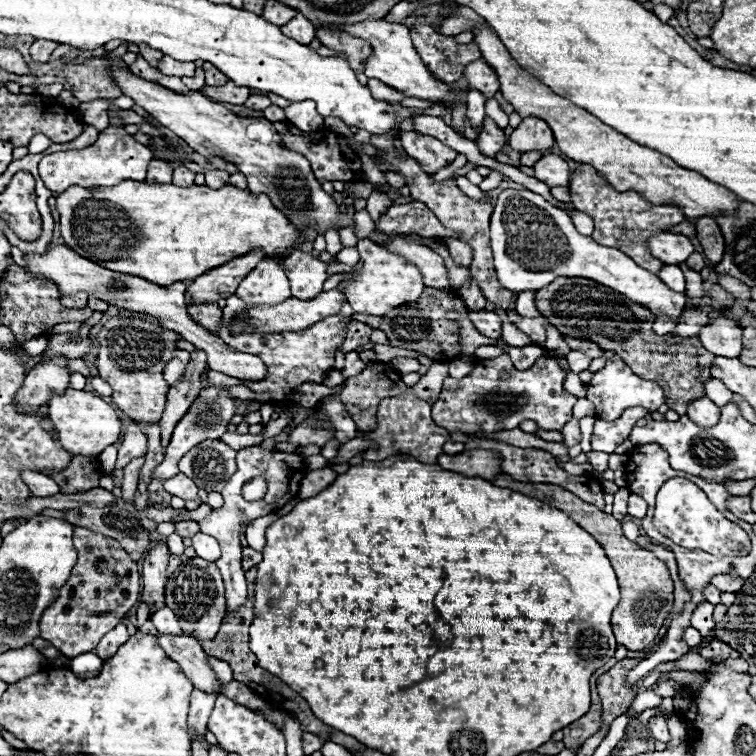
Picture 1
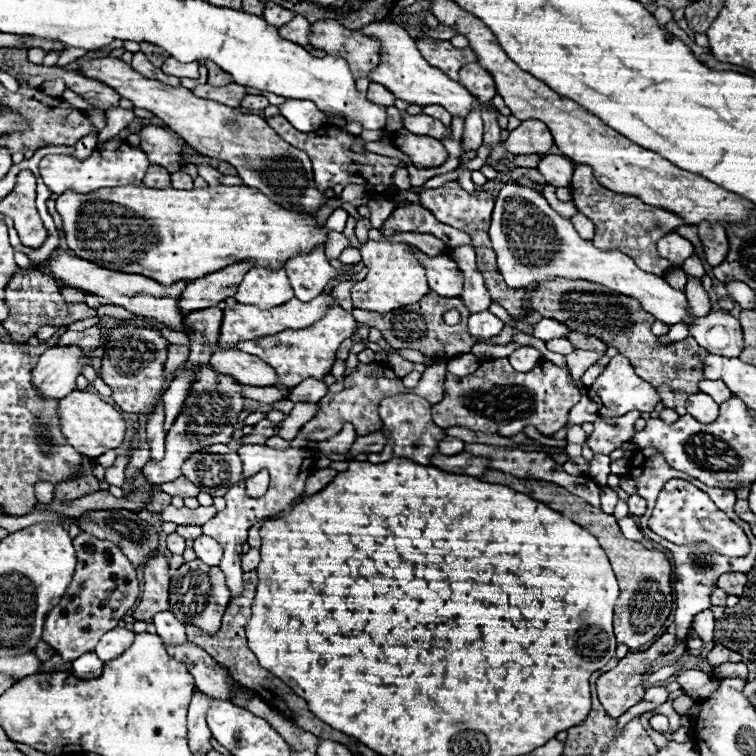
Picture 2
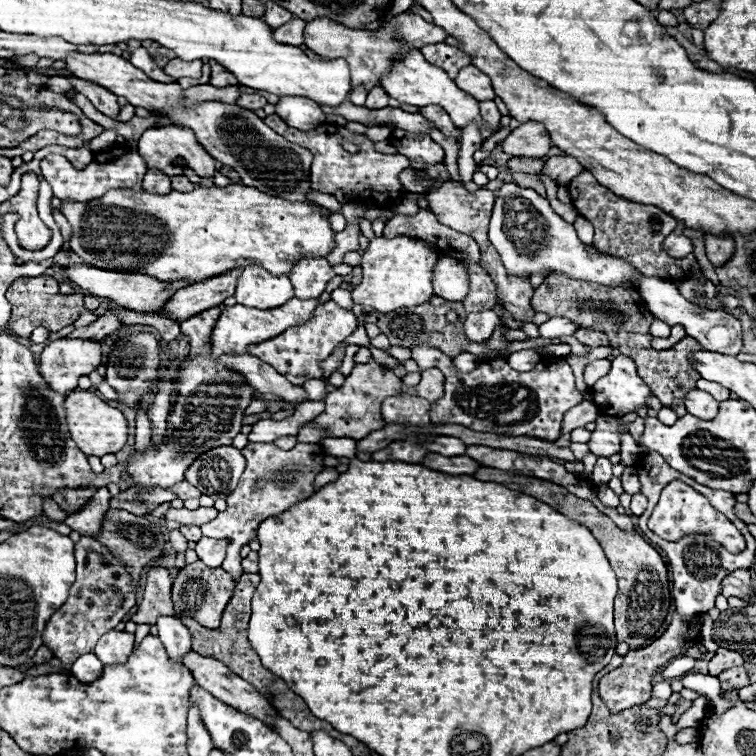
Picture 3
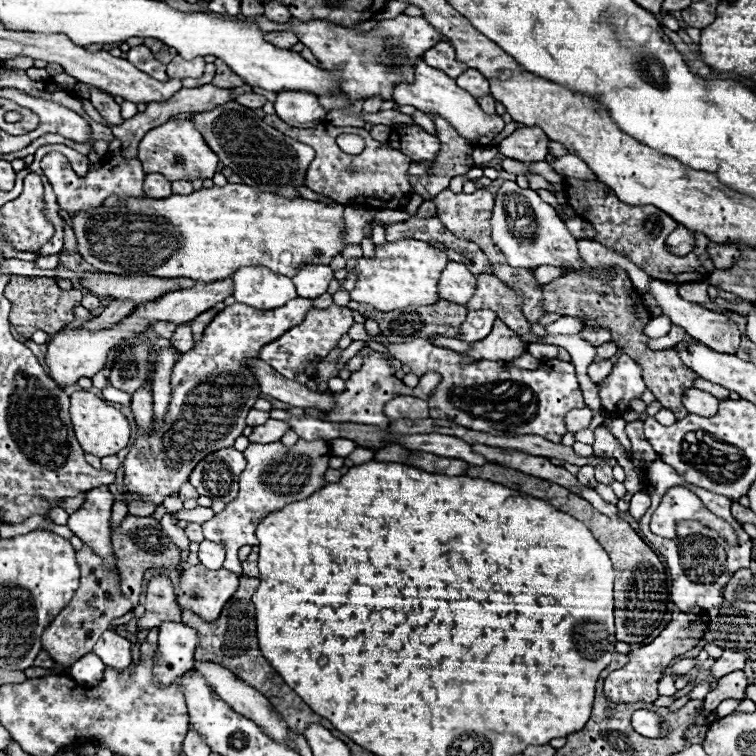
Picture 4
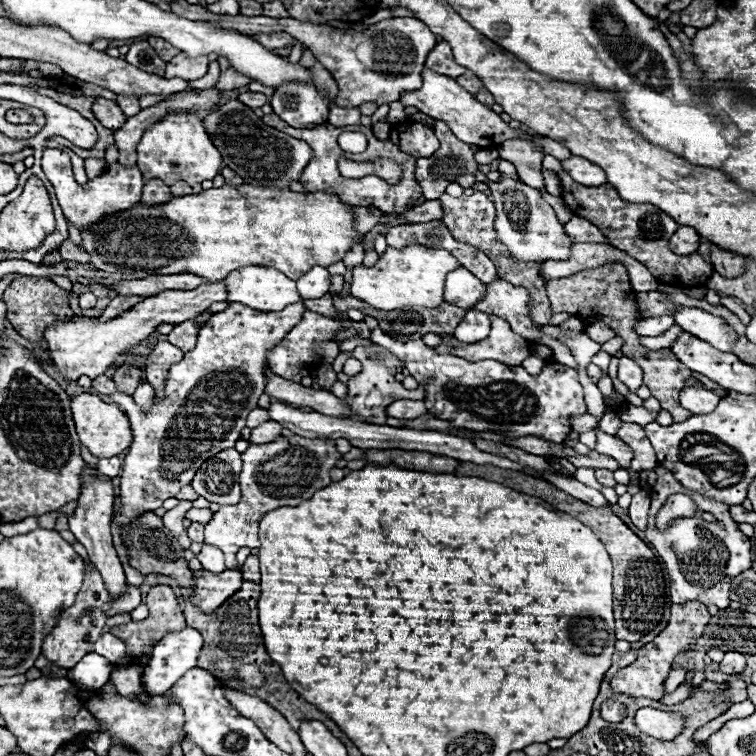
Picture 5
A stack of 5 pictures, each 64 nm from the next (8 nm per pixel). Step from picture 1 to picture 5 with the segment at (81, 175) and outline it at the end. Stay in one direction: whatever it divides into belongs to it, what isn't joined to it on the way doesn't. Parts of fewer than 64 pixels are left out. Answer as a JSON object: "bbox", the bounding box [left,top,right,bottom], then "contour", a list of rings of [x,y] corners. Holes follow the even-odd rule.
{"bbox":[42,148,144,230],"contour":[[[46,148],[42,156],[42,170],[46,178],[52,182],[56,198],[60,202],[60,208],[66,216],[66,220],[76,226],[78,230],[92,228],[96,222],[104,220],[104,216],[112,216],[112,212],[124,212],[124,208],[132,208],[132,204],[140,202],[144,178],[136,166],[124,168],[120,164],[112,164],[106,172],[102,172],[98,178],[78,184],[74,180],[74,174],[70,172],[70,158],[66,152],[56,148]]]}

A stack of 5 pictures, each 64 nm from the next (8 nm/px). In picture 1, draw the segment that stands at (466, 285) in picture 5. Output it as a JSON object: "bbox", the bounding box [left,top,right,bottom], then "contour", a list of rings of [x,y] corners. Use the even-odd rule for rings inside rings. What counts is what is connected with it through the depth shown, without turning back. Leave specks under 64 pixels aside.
{"bbox":[386,240,452,292],"contour":[[[406,240],[388,242],[386,248],[390,252],[398,252],[400,256],[408,258],[410,262],[414,262],[420,268],[426,286],[438,288],[438,290],[446,290],[446,292],[452,290],[452,286],[448,282],[448,270],[446,270],[444,258],[440,258],[430,248],[426,248],[426,246],[418,244],[418,242],[406,242]]]}

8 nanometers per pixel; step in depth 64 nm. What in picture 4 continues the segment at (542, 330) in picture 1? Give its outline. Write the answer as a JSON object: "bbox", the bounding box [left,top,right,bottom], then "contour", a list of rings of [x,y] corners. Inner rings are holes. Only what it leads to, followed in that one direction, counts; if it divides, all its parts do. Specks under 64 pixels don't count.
{"bbox":[546,316,584,334],"contour":[[[562,316],[554,324],[546,326],[550,334],[576,334],[580,328],[584,328],[584,324],[580,324],[580,320],[572,320],[570,316]]]}

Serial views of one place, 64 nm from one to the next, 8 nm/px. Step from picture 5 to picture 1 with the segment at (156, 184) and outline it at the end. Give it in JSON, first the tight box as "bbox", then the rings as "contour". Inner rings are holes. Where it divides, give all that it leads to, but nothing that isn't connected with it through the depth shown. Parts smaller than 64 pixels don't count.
{"bbox":[146,160,172,184],"contour":[[[152,160],[148,164],[148,174],[146,174],[148,184],[168,184],[172,182],[172,168],[164,160]]]}

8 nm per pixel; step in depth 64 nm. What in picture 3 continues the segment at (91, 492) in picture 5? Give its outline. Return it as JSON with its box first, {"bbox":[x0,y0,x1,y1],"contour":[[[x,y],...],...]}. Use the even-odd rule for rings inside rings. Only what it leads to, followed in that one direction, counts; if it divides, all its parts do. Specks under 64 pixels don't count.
{"bbox":[66,487,110,538],"contour":[[[101,487],[96,490],[96,494],[88,500],[88,504],[66,518],[66,524],[80,532],[80,536],[92,536],[96,538],[100,534],[100,528],[102,528],[102,520],[104,520],[104,512],[108,512],[110,508],[110,492],[107,487]]]}

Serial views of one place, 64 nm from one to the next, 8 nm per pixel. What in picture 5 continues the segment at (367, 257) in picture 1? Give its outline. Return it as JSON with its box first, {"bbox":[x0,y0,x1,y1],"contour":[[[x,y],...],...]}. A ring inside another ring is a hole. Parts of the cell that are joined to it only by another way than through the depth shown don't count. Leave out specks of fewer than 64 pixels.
{"bbox":[350,244,460,310],"contour":[[[420,244],[406,246],[404,250],[390,248],[380,256],[380,260],[372,268],[356,266],[350,294],[368,302],[376,310],[398,310],[406,306],[426,306],[438,308],[444,302],[444,280],[452,268],[460,266],[460,262],[448,250],[434,250]]]}

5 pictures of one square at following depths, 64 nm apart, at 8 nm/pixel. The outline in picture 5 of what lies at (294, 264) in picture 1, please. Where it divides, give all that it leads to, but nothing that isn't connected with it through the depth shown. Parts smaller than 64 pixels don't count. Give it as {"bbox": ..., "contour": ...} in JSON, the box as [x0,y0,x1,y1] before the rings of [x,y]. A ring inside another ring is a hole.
{"bbox":[298,266,330,300],"contour":[[[314,266],[306,274],[302,274],[298,280],[298,292],[304,300],[316,300],[322,298],[330,288],[330,274],[324,266]]]}

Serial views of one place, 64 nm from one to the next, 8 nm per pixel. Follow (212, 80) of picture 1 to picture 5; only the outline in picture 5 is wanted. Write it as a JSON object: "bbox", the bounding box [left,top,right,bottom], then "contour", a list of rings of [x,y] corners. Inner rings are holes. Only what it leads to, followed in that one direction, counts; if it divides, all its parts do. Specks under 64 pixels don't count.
{"bbox":[216,56,252,90],"contour":[[[222,56],[218,58],[220,64],[220,80],[216,84],[218,90],[234,90],[234,88],[242,88],[248,86],[252,80],[248,80],[248,76],[236,72],[236,68],[232,68],[232,64],[228,64],[228,60],[224,60]]]}

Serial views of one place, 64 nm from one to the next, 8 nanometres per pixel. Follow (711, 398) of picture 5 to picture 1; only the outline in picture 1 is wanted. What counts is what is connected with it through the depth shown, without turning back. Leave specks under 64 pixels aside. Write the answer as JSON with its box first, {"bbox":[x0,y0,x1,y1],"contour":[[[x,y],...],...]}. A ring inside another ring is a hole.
{"bbox":[688,396,720,428],"contour":[[[700,396],[688,404],[688,416],[694,424],[700,424],[702,428],[710,428],[718,422],[720,408],[708,396]]]}

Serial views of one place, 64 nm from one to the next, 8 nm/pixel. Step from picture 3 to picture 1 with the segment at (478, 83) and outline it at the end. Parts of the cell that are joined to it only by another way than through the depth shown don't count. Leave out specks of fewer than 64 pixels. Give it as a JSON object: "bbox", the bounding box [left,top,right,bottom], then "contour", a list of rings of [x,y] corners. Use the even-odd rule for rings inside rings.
{"bbox":[464,60,500,100],"contour":[[[476,60],[476,62],[468,64],[464,68],[464,76],[468,80],[468,88],[482,92],[486,100],[492,98],[500,90],[496,72],[486,62],[482,62],[482,60]]]}

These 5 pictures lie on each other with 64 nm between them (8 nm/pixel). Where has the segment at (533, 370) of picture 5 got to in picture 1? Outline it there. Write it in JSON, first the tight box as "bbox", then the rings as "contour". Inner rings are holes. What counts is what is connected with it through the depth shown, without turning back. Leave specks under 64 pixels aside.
{"bbox":[497,341,542,370],"contour":[[[502,341],[498,342],[497,346],[508,352],[508,356],[512,358],[512,364],[514,364],[516,370],[528,370],[528,368],[532,368],[532,364],[542,356],[542,348],[540,346],[514,348]]]}

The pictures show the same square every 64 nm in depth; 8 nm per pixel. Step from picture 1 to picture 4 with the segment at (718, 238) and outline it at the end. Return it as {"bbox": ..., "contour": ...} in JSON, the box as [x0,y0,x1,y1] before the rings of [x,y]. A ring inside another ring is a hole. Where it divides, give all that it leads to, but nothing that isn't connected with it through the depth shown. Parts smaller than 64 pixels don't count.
{"bbox":[708,242,740,270],"contour":[[[710,242],[708,254],[718,270],[728,270],[728,268],[732,268],[732,264],[736,264],[736,260],[740,260],[740,250],[736,246],[728,246],[728,244]]]}

